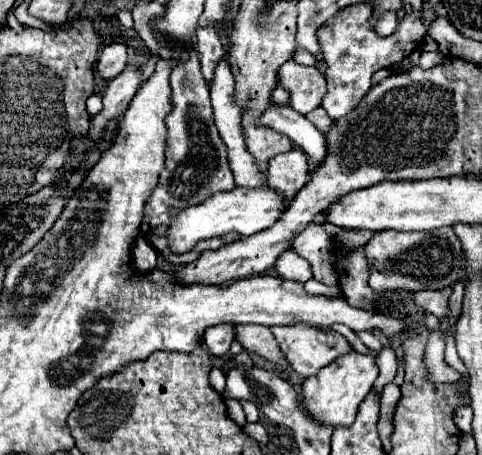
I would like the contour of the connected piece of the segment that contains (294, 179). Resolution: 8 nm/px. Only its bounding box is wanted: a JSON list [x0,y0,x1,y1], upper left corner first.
[265,149,309,209]

